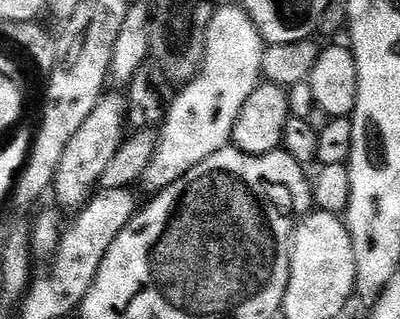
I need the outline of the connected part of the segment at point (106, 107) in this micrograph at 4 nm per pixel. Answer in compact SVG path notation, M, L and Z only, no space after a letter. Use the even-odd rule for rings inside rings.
M101 101L99 106L90 112L86 124L78 128L78 136L67 145L66 152L62 156L62 164L58 166L56 180L54 183L54 195L61 207L76 206L80 208L87 203L90 194L88 189L95 187L99 183L102 172L106 169L106 164L114 159L114 154L118 152L121 145L126 141L126 114L116 102Z

